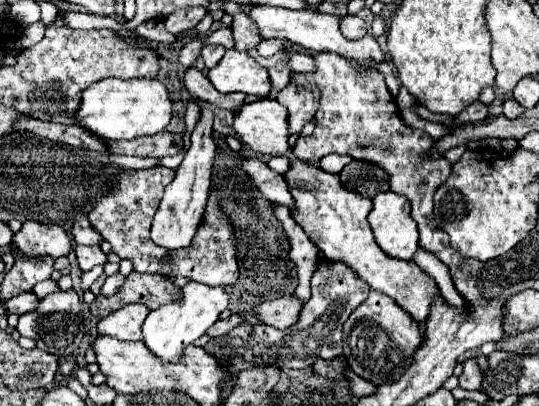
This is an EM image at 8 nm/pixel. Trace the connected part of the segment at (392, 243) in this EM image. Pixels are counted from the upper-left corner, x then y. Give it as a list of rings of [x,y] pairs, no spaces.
[[[386,191],[374,199],[374,209],[368,215],[376,243],[384,253],[396,259],[410,261],[418,249],[418,227],[410,215],[404,195]]]

